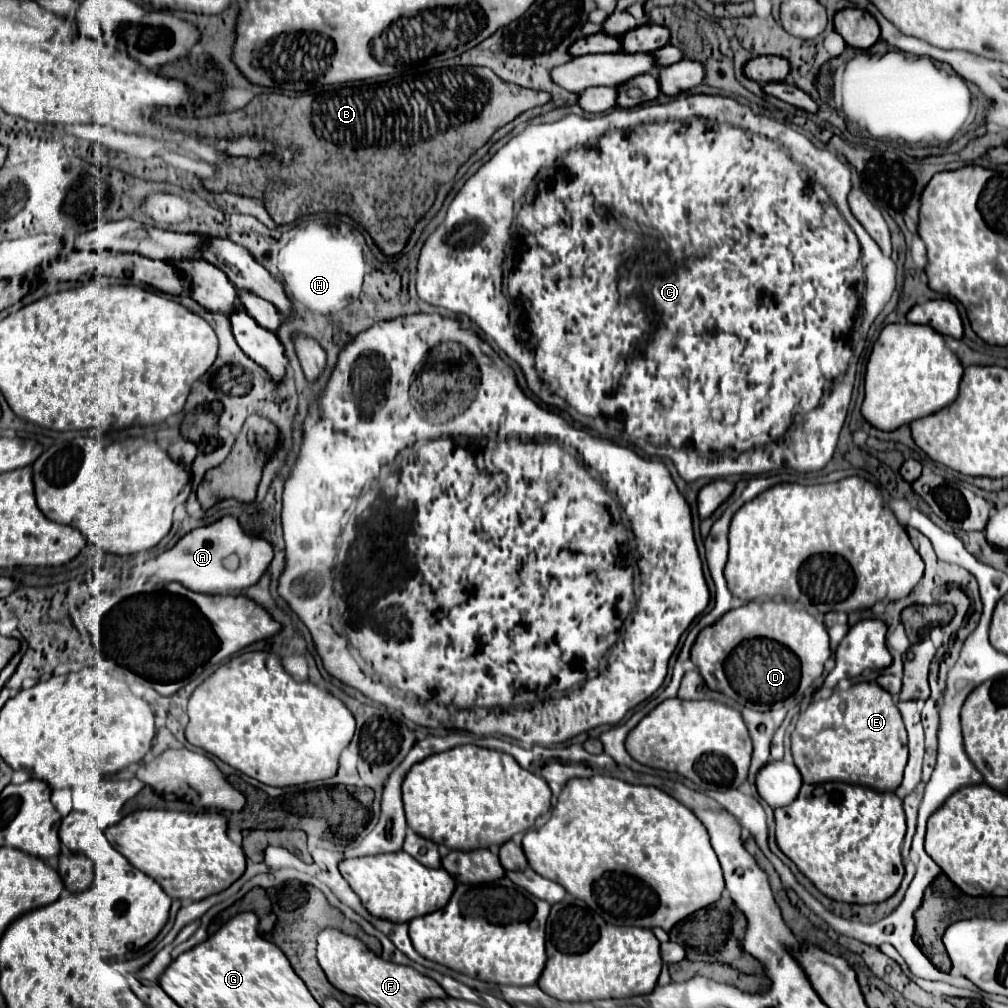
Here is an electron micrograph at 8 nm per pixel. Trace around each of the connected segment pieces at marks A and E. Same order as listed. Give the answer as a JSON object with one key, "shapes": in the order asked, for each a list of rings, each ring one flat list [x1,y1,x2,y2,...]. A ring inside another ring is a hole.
{"shapes":[[[223,517,211,525,189,531,183,539,177,541,175,547,155,559,149,559,147,573,157,581,177,581,183,583,187,589,199,593,243,593,243,589,255,585,269,569,271,555,271,545,265,539,245,535,237,519],[227,557,237,557,235,569,227,569]],[[857,683,847,691,835,689,829,699,811,703,797,721,791,733,791,753,803,777,803,783,845,781,851,785,865,785,875,791,895,791,903,779,907,765,907,731,893,697,877,683]]]}

